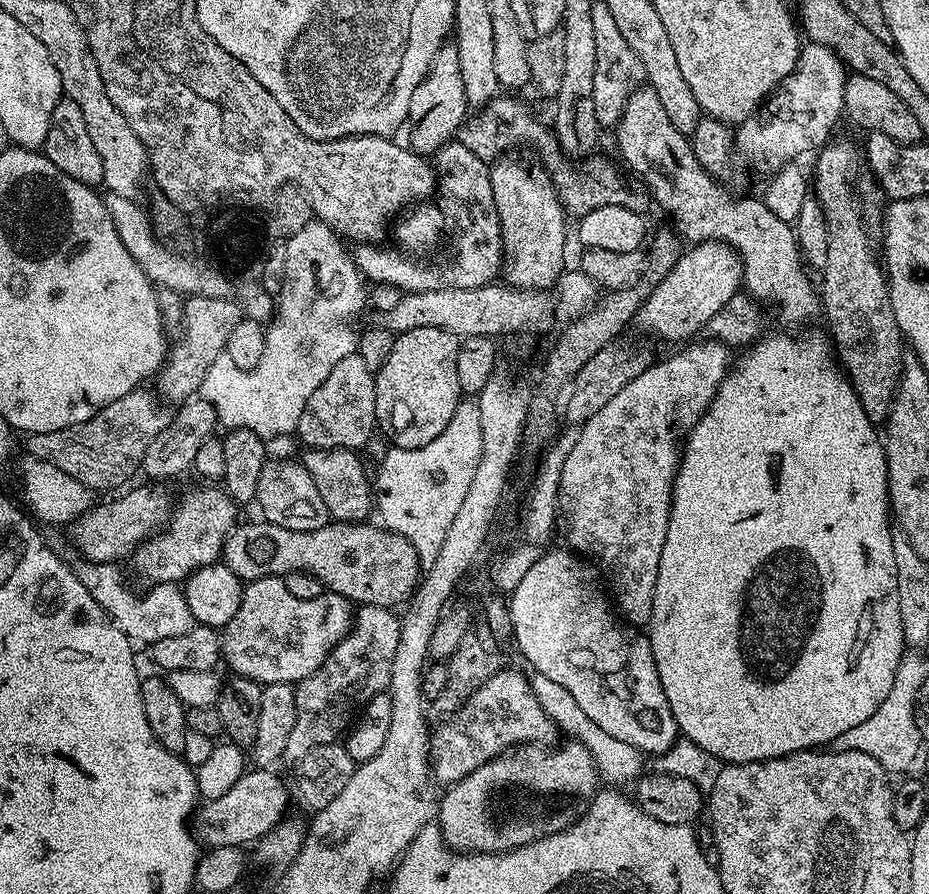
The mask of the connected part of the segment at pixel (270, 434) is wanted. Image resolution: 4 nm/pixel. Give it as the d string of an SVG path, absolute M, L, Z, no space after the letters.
M313 218L309 224L302 226L302 230L298 230L298 234L289 237L284 244L286 256L286 272L285 281L282 282L282 290L278 297L278 320L280 316L280 332L284 336L265 335L264 349L262 350L262 359L259 360L258 366L254 366L250 370L240 370L238 366L234 366L234 362L228 356L216 356L214 363L210 365L210 370L206 370L206 378L202 378L202 386L199 390L199 395L206 402L214 406L217 412L217 418L221 425L226 426L225 429L241 428L242 430L252 430L254 434L258 434L266 442L272 442L275 436L292 436L296 431L298 422L302 418L302 410L306 406L306 402L314 394L314 390L318 390L318 386L322 386L322 382L326 382L326 374L330 374L330 370L334 370L334 366L338 366L338 362L342 362L342 358L353 355L356 350L357 337L352 336L352 328L348 323L363 310L364 304L366 308L366 281L356 269L356 261L353 257L344 250L340 245L341 239L333 229L329 228L322 220Z

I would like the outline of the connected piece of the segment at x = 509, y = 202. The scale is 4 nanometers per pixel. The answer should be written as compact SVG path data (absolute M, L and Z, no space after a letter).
M497 159L490 168L490 186L494 190L504 247L503 283L529 290L551 289L566 268L564 247L568 236L570 240L570 228L564 225L564 207L543 167L531 168L520 160L504 159Z

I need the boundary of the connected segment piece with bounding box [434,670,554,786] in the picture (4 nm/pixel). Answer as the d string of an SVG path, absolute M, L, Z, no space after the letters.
M505 670L494 674L463 706L447 717L440 728L440 756L434 760L434 780L437 785L451 786L466 774L478 770L495 756L522 744L547 745L554 731L551 718L534 694L532 681L520 672Z

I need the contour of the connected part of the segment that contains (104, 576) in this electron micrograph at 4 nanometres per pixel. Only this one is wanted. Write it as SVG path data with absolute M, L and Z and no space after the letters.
M80 562L80 565L75 565L74 571L82 586L90 590L94 602L102 606L102 610L128 635L129 640L141 640L144 646L151 646L154 642L162 642L162 638L175 638L197 627L194 614L190 614L190 606L186 606L184 593L177 585L153 584L147 589L149 592L136 596L135 590L124 581L120 568L119 563Z

